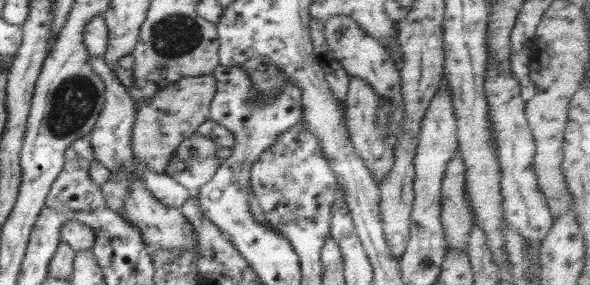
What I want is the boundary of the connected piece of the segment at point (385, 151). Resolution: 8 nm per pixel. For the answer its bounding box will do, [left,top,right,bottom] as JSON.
[345,77,394,184]

